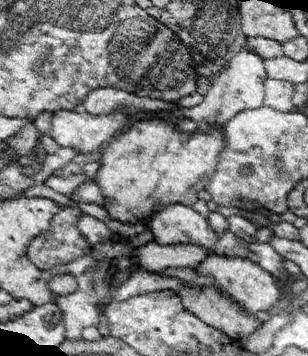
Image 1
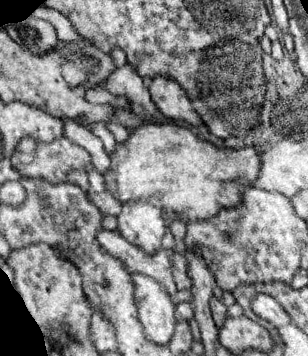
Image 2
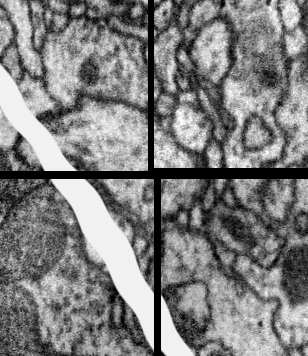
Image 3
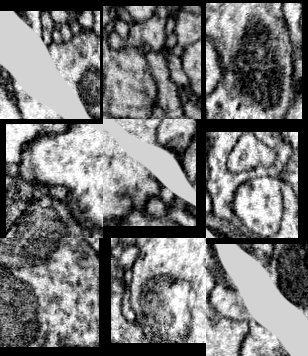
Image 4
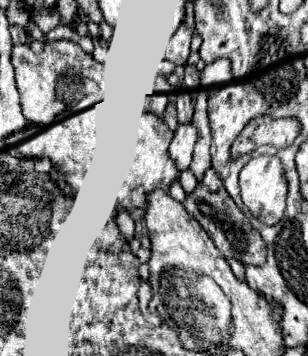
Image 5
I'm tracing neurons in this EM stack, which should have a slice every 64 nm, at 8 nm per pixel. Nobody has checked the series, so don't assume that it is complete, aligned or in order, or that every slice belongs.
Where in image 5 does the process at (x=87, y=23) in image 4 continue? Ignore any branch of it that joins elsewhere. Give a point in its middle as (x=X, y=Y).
(x=68, y=6)

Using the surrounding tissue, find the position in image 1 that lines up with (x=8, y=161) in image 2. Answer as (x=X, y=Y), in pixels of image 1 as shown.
(x=35, y=265)

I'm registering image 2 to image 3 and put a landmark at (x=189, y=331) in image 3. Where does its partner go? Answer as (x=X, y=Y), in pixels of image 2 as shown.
(x=65, y=46)

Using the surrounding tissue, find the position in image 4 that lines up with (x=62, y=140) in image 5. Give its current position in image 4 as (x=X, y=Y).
(x=79, y=165)

